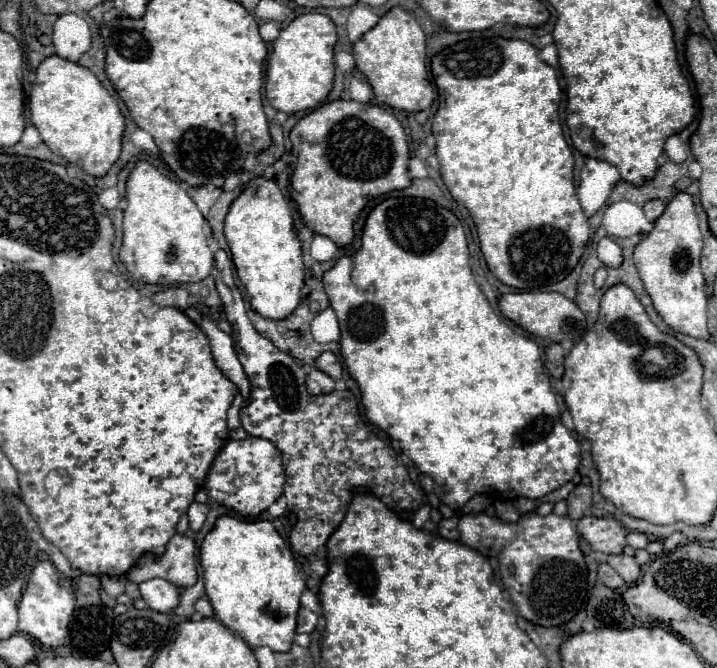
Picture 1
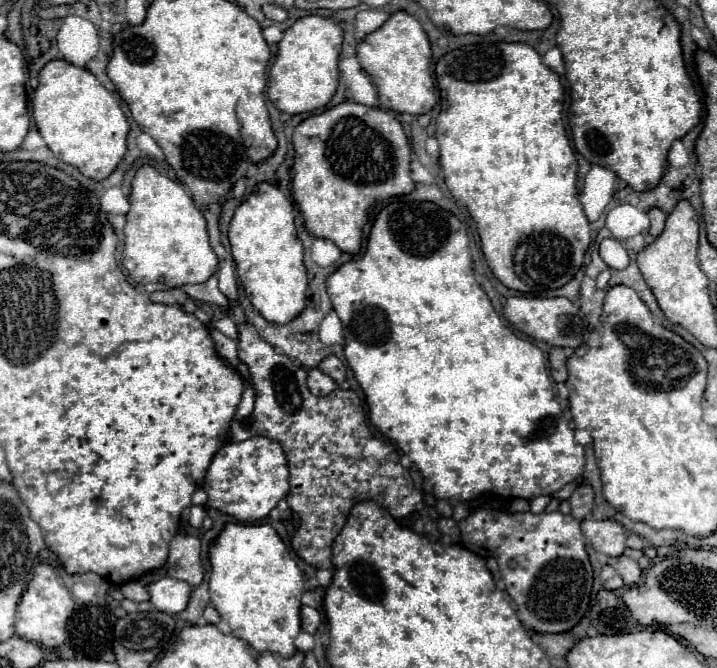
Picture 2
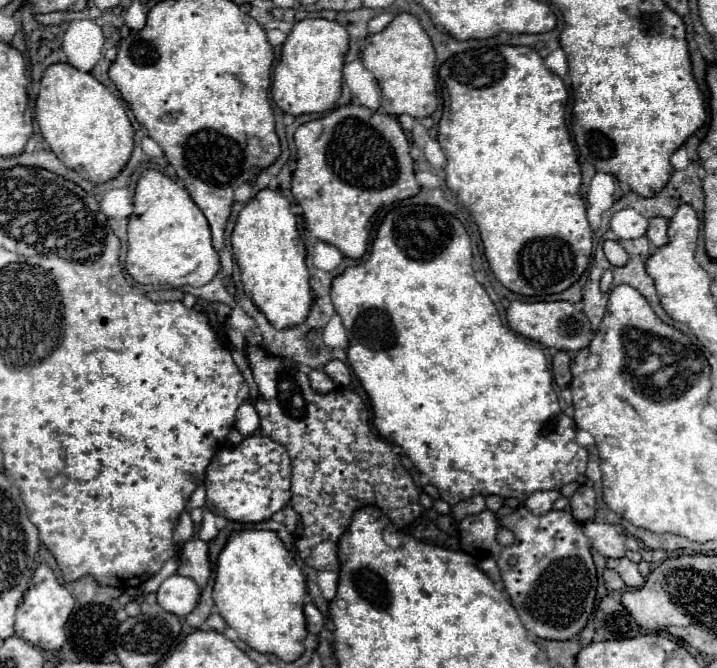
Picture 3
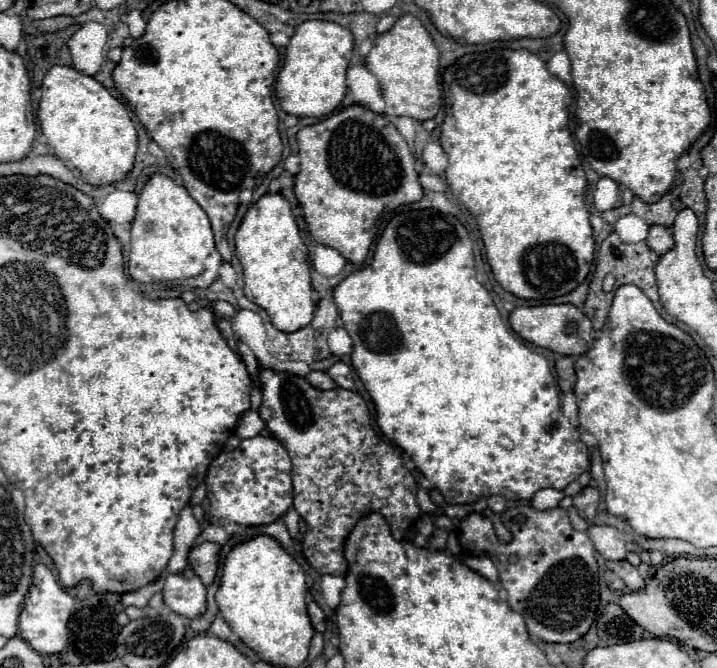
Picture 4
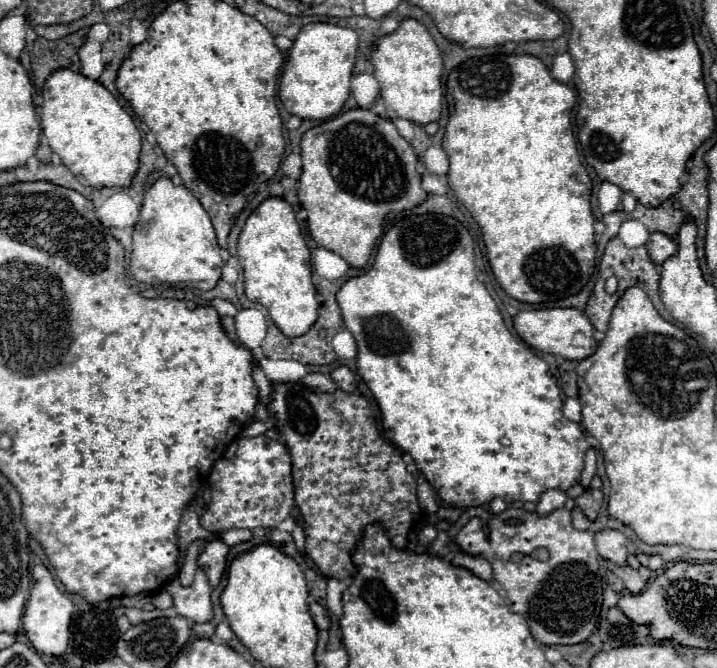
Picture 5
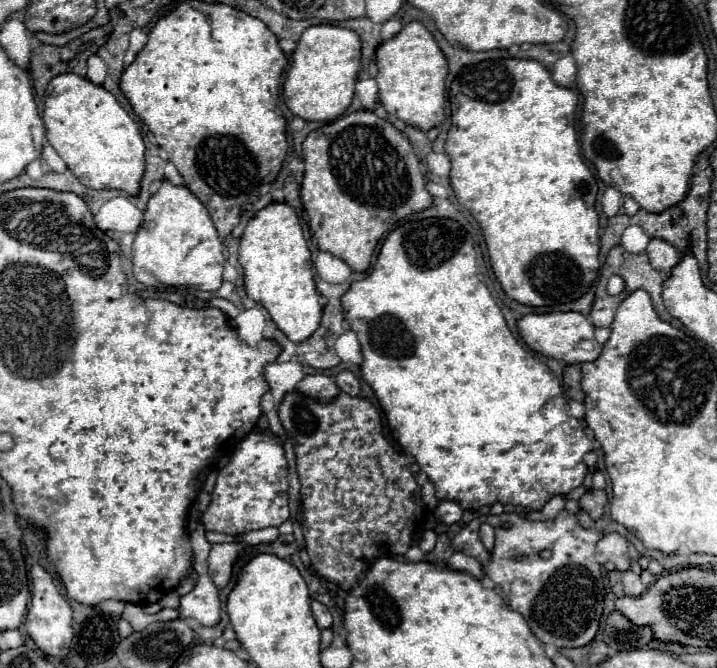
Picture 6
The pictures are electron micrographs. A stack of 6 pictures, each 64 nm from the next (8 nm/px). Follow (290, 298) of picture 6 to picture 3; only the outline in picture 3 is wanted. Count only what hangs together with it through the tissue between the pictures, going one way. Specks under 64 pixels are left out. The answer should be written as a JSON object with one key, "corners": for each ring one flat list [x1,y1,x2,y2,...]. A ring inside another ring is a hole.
{"corners":[[262,188,238,214,232,230,232,252,240,266,246,296,264,312,268,322,282,330,302,324,310,310,310,284,306,268,306,248,296,230,290,202,270,188]]}

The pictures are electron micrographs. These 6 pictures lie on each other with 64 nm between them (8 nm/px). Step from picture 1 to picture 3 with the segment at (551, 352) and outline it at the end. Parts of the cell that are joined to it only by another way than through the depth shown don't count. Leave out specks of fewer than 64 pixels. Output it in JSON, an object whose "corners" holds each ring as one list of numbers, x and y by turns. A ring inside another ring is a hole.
{"corners":[[562,350,552,358,552,374,554,374,554,380,560,388,570,384,570,378,572,378,570,376,570,360,572,360,572,356]]}

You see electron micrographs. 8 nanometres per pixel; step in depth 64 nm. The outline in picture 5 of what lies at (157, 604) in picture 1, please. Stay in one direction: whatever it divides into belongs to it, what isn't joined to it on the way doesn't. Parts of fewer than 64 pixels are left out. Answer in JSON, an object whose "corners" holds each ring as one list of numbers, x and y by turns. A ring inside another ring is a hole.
{"corners":[[198,567,194,582,190,586,182,586,180,580,174,576,164,584,164,588,172,596,174,610,180,616,190,618,194,622,208,622,212,618,212,604,210,604,212,588,202,568]]}

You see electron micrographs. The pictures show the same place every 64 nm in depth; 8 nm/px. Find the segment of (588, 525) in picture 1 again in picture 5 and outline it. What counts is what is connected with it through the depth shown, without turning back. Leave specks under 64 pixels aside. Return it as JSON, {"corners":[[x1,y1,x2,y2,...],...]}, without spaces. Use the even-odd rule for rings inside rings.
{"corners":[[604,528,594,534,596,550,604,560,610,560,614,564,626,564,626,536,618,530]]}

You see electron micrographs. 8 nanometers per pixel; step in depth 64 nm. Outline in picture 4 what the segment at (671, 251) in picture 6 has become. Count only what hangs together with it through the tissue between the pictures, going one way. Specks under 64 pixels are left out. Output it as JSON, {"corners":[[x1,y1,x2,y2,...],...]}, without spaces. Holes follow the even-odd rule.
{"corners":[[652,224,646,242,648,242,648,246,650,246,656,254,666,252,668,248,672,248,672,234,670,234,670,228,668,228,668,226,662,226,662,224]]}

